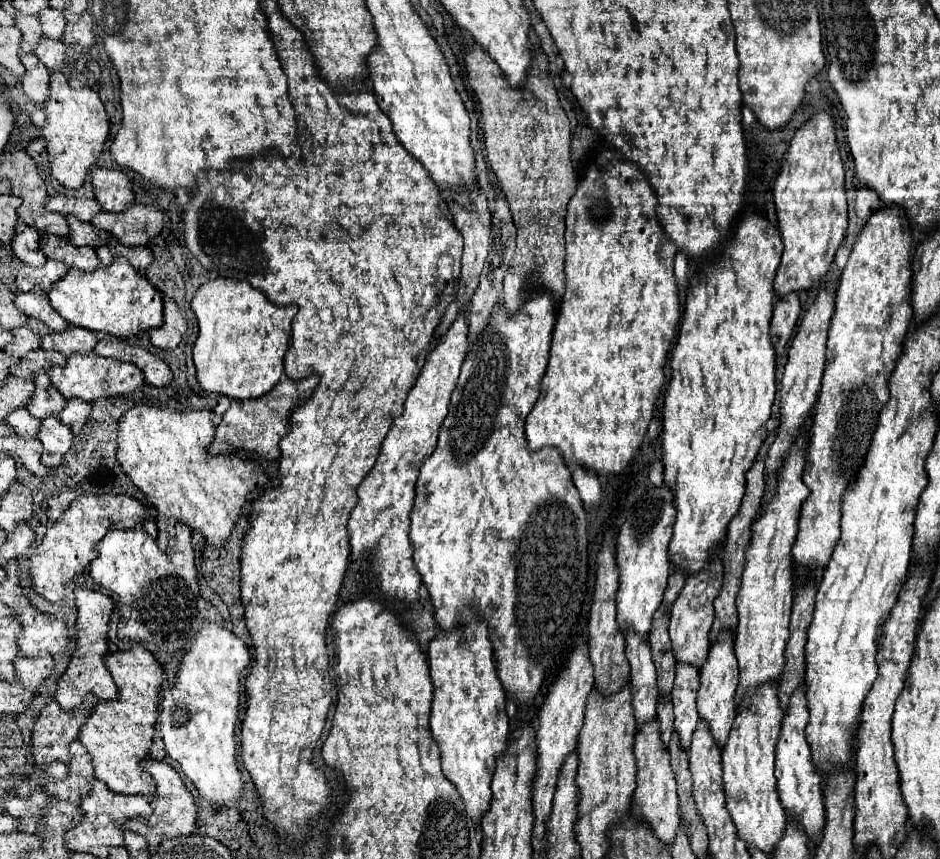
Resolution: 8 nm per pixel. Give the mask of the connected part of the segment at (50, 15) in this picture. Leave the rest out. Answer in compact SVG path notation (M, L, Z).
M44 8L44 10L40 10L38 18L40 18L40 22L42 22L42 32L44 32L44 36L56 38L56 40L62 38L62 32L64 32L64 26L66 26L66 18L64 18L62 10Z

